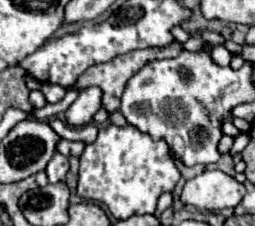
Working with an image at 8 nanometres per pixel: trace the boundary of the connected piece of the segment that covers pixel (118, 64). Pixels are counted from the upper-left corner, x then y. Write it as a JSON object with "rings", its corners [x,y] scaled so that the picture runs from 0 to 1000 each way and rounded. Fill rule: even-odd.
{"rings":[[[698,181],[667,190],[659,208],[596,208],[557,226],[510,226],[486,243],[447,252],[439,270],[384,279],[345,296],[290,394],[337,394],[337,385],[392,385],[408,403],[408,482],[455,491],[463,447],[478,429],[478,394],[494,385],[494,358],[557,296],[573,270],[596,270],[604,252],[690,252],[714,226],[714,199]]]}

